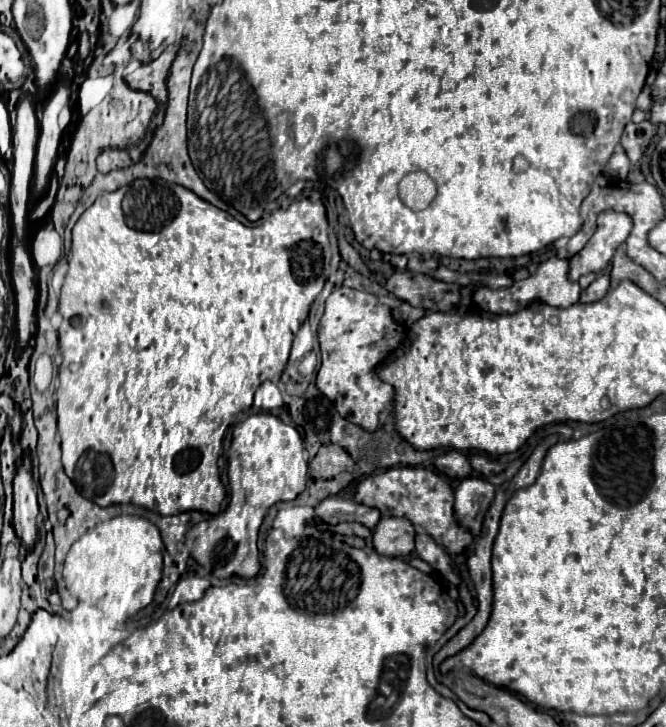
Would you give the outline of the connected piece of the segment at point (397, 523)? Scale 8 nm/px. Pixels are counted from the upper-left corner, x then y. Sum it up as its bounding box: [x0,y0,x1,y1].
[373,517,415,557]

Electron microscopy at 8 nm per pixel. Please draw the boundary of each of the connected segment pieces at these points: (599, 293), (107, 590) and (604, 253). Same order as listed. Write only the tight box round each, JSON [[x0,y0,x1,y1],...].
[[581,273,609,303],[63,515,163,621],[569,211,633,281]]

